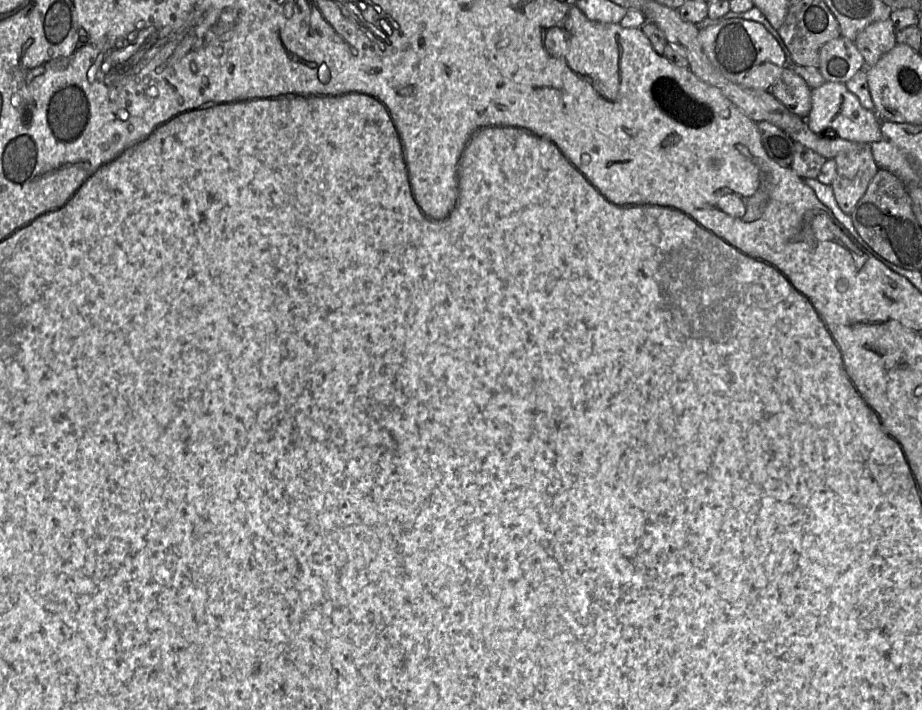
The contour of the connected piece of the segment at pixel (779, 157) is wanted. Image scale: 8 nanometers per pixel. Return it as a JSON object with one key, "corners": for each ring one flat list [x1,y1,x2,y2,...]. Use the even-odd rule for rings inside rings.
{"corners":[[767,121,757,122,757,129,767,155,782,167,790,167,793,161,794,141,789,135]]}

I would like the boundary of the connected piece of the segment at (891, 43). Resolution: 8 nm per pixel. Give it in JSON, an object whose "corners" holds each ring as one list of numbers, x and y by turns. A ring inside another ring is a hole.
{"corners":[[889,18,866,26,855,38,855,44,864,58,865,68,874,66,896,45,896,30]]}

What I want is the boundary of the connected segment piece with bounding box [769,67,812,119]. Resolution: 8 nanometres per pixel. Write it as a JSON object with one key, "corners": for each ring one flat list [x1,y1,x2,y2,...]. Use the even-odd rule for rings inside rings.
{"corners":[[786,67,769,91,797,116,806,119,811,110,812,89,792,69]]}

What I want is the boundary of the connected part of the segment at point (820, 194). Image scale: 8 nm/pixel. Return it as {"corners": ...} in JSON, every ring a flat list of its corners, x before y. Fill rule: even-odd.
{"corners":[[806,178,803,179,804,183,810,187,814,193,816,194,818,200,823,203,827,208,829,208,835,217,839,218,840,221,843,223,843,225,850,231,850,233,855,237,856,240,865,248,867,251,874,256,875,258,878,258,883,263,888,265,889,267,894,269,894,264,883,258,880,254,878,254,876,251,874,251,868,244,866,244,860,236,857,234,852,219,850,215,847,215,842,211,842,209,839,207,831,185,825,185,818,181,817,178]]}

